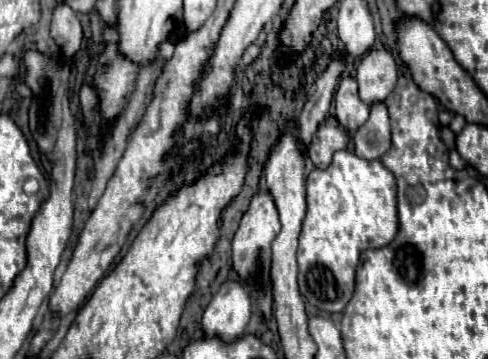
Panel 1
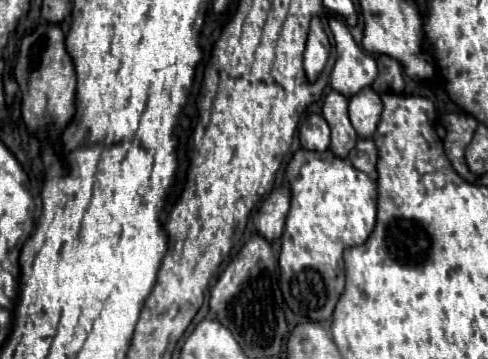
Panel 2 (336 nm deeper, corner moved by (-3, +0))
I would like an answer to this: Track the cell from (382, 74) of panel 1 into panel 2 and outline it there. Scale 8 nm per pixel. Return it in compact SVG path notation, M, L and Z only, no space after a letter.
M372 88L360 90L348 98L348 116L358 138L372 138L382 114L382 100Z

